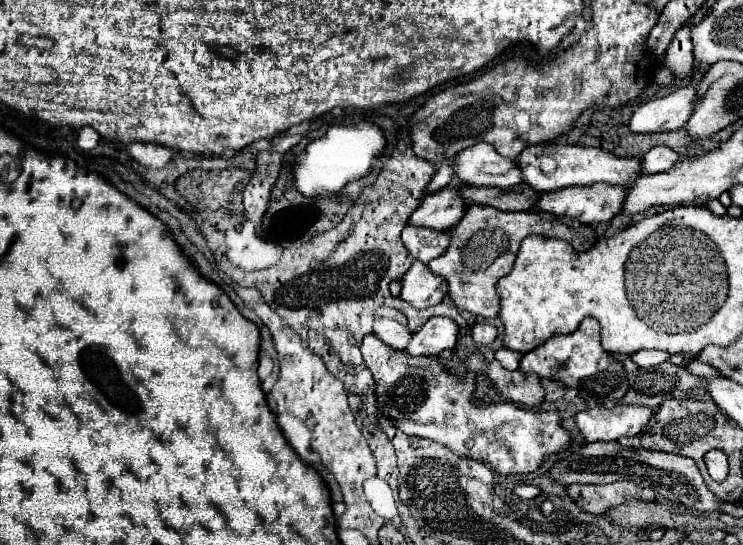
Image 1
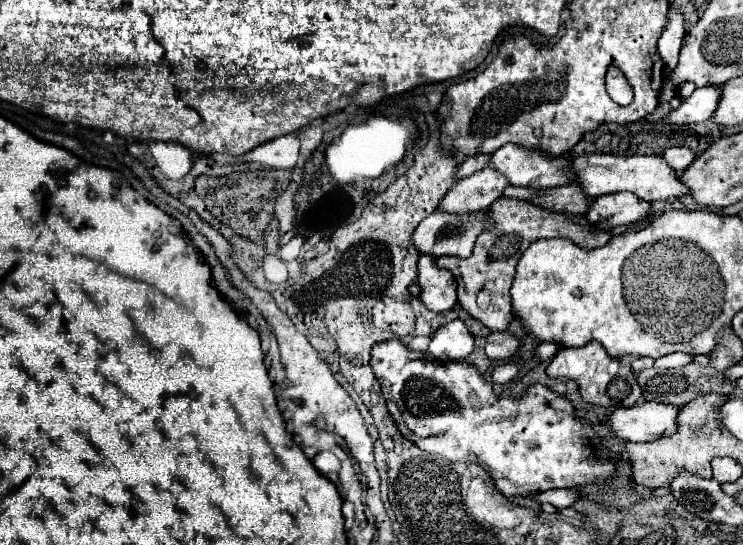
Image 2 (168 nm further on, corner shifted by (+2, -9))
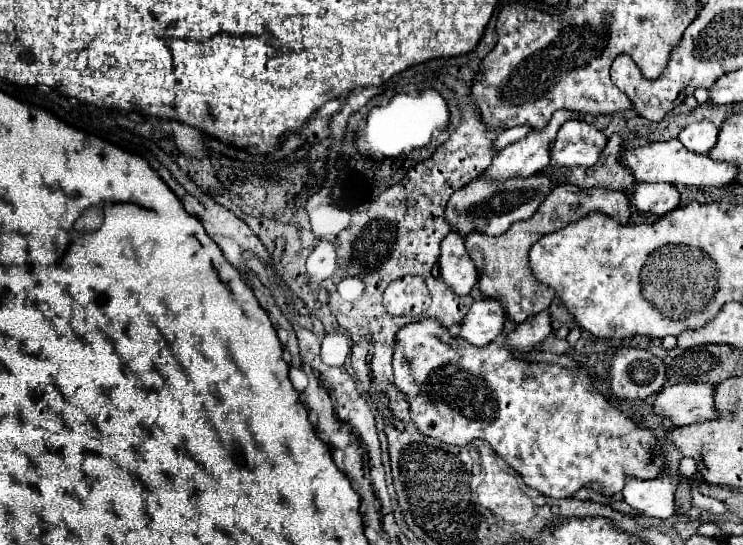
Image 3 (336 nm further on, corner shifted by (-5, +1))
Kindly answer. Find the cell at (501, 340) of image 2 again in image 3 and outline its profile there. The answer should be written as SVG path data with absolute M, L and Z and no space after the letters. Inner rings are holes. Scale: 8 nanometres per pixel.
M542 310L540 314L534 314L526 322L518 324L518 328L508 334L508 342L512 348L520 350L520 348L534 346L534 344L542 342L550 332L552 332L550 310Z

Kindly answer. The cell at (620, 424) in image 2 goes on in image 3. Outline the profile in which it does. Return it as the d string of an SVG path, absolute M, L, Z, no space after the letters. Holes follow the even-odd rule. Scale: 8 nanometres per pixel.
M680 382L674 386L664 386L654 400L654 412L668 416L676 426L720 418L714 406L714 390L716 384L706 382Z

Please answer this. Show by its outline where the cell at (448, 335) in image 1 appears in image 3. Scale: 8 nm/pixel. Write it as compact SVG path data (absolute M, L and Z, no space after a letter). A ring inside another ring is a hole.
M478 300L462 320L460 336L474 346L486 346L504 328L506 314L496 300Z

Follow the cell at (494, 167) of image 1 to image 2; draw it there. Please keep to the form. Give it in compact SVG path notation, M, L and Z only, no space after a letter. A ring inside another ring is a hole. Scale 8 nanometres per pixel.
M505 144L491 154L489 168L501 172L511 186L519 188L551 188L569 184L569 156L547 158L541 152Z

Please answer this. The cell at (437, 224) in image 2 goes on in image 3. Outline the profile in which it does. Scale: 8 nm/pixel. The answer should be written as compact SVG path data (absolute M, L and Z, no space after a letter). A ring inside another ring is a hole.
M536 172L530 176L512 176L508 180L496 178L476 178L468 186L456 190L446 208L446 220L454 226L460 236L468 236L472 228L484 232L488 236L504 234L512 222L528 220L536 208L544 202L546 194L552 192L552 186L558 182L548 178L544 172Z

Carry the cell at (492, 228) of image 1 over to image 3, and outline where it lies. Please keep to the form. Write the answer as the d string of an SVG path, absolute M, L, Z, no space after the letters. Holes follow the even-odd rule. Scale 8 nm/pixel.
M560 184L548 194L548 198L540 204L540 208L536 210L536 214L530 220L522 220L522 222L512 224L500 236L488 236L488 234L480 234L480 232L468 234L466 248L468 248L472 260L478 268L480 290L488 298L498 300L504 306L508 318L518 322L518 324L524 322L526 318L530 318L532 314L546 310L554 300L554 290L550 286L536 282L536 278L530 270L530 260L528 260L530 246L536 240L540 240L542 236L556 232L556 230L568 226L574 220L580 220L582 216L594 212L594 210L600 210L600 212L612 216L620 224L628 224L628 218L632 214L630 198L622 190L604 190L604 188L584 190L584 188L574 186L574 184Z

